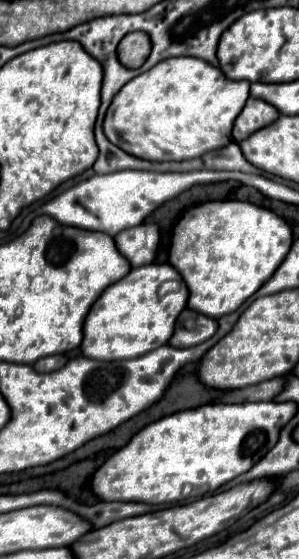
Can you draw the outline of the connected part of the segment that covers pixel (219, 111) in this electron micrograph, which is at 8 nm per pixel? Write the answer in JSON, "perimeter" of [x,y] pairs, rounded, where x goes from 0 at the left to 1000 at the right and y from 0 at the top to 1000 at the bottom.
{"perimeter":[[[642,102],[548,106],[548,113],[415,152],[375,177],[348,213],[348,242],[468,284],[649,284],[776,252],[783,213],[803,206],[829,174],[836,148],[763,141],[736,120]]]}

